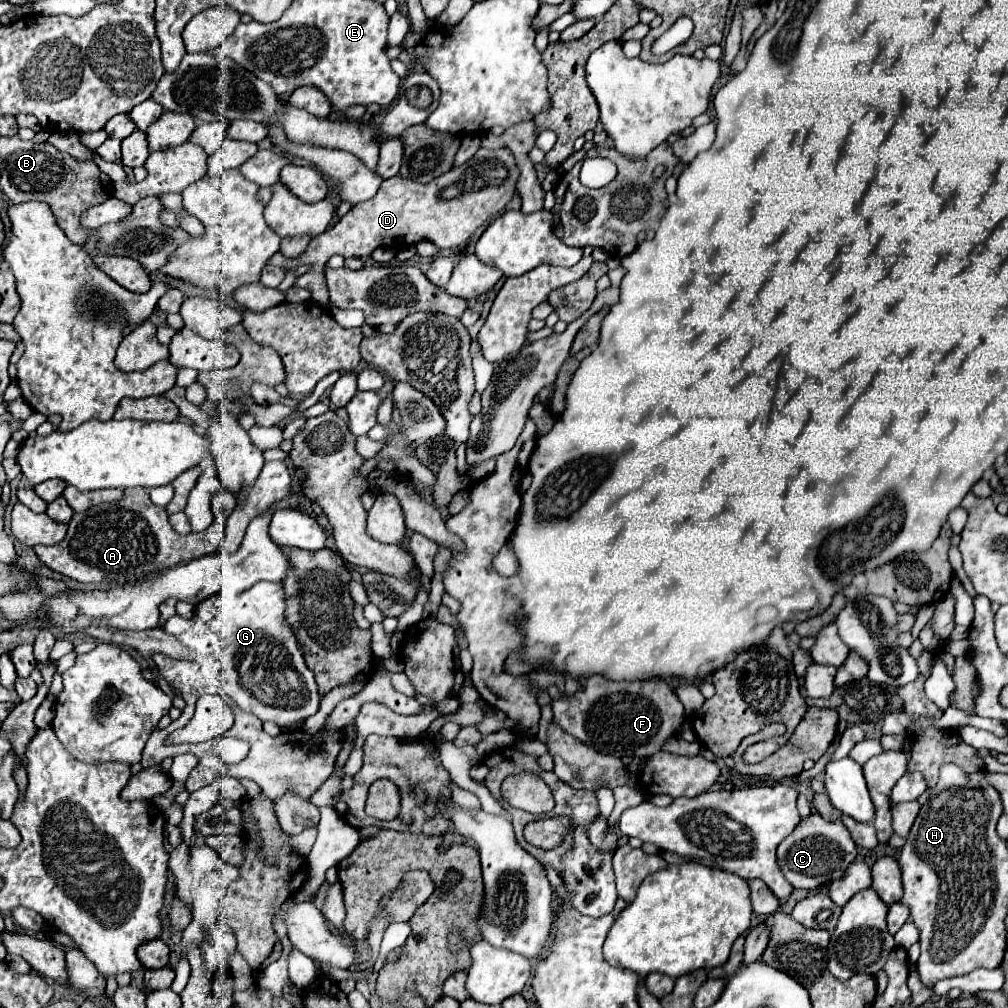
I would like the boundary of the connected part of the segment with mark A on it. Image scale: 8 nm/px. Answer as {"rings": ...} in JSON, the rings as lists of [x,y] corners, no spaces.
{"rings":[[[144,487],[124,489],[124,499],[114,503],[102,503],[82,513],[74,513],[68,507],[66,499],[58,497],[56,501],[48,503],[46,515],[56,523],[68,523],[72,519],[66,537],[60,541],[60,545],[52,547],[36,545],[34,551],[40,557],[40,561],[48,565],[52,571],[82,583],[106,583],[106,585],[136,583],[138,579],[144,579],[154,571],[216,551],[216,547],[224,537],[226,519],[234,507],[236,507],[236,497],[222,487],[212,499],[212,513],[214,513],[212,525],[204,529],[204,533],[190,533],[180,537],[178,533],[172,531],[166,509],[154,505]]]}

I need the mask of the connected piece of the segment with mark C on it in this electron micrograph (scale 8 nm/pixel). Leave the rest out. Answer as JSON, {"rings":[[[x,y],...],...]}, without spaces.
{"rings":[[[818,813],[802,819],[788,839],[778,847],[778,867],[796,889],[816,889],[840,879],[856,857],[856,843],[842,821],[826,821]]]}

